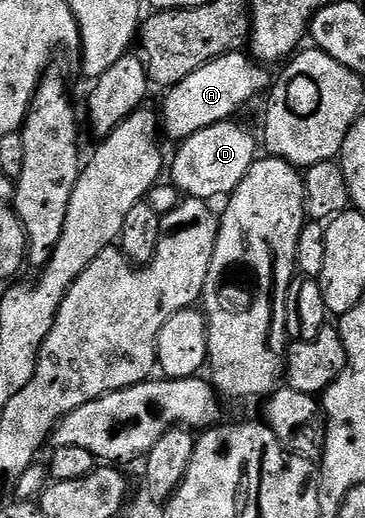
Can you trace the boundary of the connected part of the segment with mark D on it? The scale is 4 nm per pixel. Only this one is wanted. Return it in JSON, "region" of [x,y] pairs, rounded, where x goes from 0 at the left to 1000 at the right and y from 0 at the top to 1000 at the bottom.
{"region":[[[633,230],[537,253],[537,261],[510,266],[485,288],[477,313],[468,319],[463,313],[460,319],[463,347],[490,375],[575,392],[584,390],[584,380],[597,380],[605,373],[638,373],[668,338],[679,338],[710,301],[712,272],[699,251],[693,257],[679,243],[660,241],[652,230]]]}

